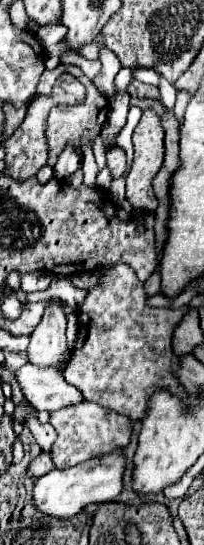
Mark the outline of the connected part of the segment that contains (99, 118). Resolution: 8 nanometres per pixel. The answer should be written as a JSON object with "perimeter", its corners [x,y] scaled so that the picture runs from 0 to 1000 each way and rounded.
{"perimeter":[[[289,117],[270,128],[221,128],[221,136],[211,136],[201,147],[191,147],[191,158],[181,158],[172,176],[201,176],[201,172],[211,172],[211,176],[240,176],[240,172],[250,172],[250,161],[260,161],[260,154],[270,154],[270,147],[279,147],[309,132],[338,132],[348,139],[368,139],[368,143],[426,161],[426,176],[417,176],[417,183],[387,187],[387,191],[358,191],[358,194],[260,194],[260,198],[250,198],[221,239],[221,246],[230,246],[230,268],[240,268],[240,294],[230,294],[240,305],[270,305],[279,286],[309,279],[309,272],[319,272],[338,261],[377,261],[387,253],[426,253],[436,261],[456,261],[456,253],[495,242],[505,224],[515,224],[515,209],[525,209],[525,183],[475,169],[475,161],[456,158],[456,150],[446,150],[377,121]]]}

